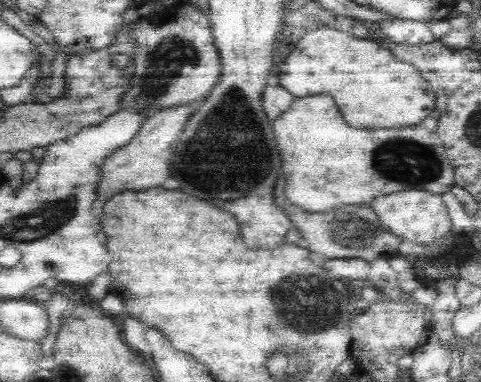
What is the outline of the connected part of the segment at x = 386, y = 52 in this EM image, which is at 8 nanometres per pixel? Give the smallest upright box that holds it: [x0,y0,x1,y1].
[276,28,436,128]

